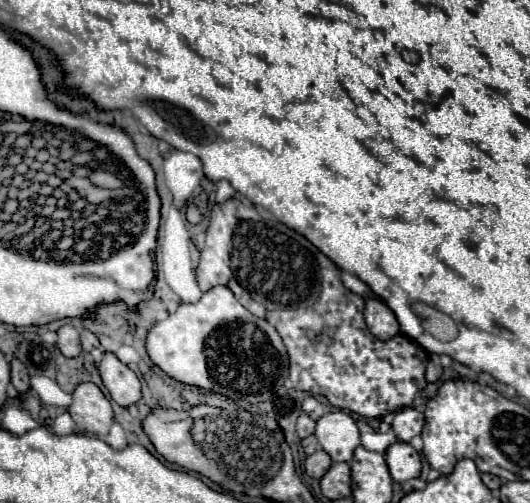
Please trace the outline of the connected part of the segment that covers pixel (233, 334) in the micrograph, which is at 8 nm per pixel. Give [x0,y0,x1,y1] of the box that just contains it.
[146,285,288,405]

